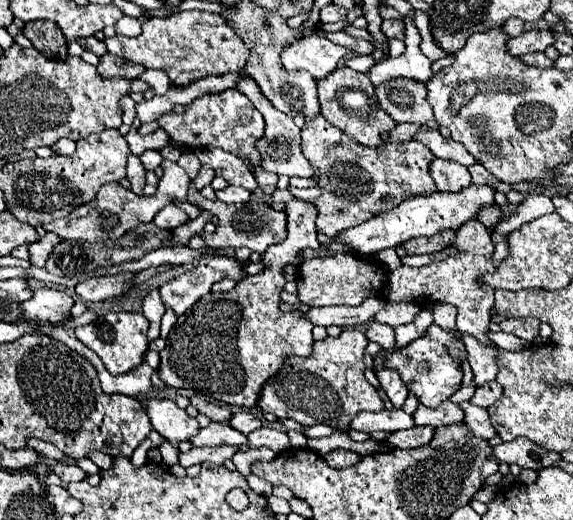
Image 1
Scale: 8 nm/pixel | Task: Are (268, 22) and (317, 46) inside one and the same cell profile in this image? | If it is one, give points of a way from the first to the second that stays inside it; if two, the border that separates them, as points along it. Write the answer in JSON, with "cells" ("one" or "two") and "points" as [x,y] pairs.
{"cells":"two","points":[[281,59],[282,52],[288,46],[298,43],[302,37],[306,36],[320,34],[320,36],[330,38],[337,45],[345,46]]}

